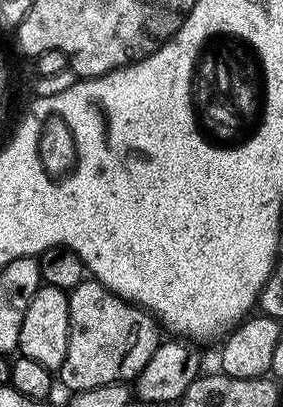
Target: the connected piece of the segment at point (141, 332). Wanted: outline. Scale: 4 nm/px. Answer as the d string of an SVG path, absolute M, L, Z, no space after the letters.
M87 279L68 293L68 351L60 370L60 385L69 391L101 387L104 383L129 382L152 359L160 344L160 325L151 314L131 301L118 297L99 281Z

